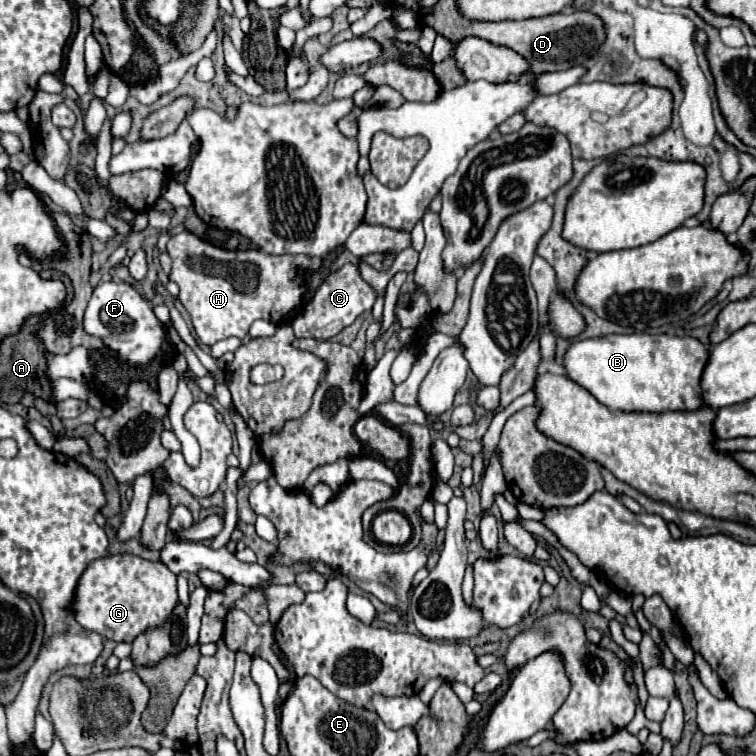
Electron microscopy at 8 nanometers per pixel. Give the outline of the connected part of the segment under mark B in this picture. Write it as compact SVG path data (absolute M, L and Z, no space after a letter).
M633 333L633 335L605 335L595 339L573 341L565 351L563 367L571 381L585 387L599 403L607 405L609 409L659 413L659 411L677 411L677 409L693 411L703 405L699 379L707 359L709 359L707 349L703 347L701 341L693 337Z

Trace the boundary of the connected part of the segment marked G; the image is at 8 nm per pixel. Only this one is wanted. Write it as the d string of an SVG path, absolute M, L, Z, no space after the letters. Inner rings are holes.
M109 555L89 563L83 571L69 611L87 631L95 631L115 643L133 643L147 629L163 627L177 603L177 575L161 561L147 561L135 555Z

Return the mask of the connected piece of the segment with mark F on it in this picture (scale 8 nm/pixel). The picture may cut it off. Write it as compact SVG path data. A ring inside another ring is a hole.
M115 281L99 283L93 289L93 295L85 309L83 329L89 335L99 337L107 349L117 353L121 363L127 363L131 367L147 365L149 361L153 361L153 357L161 351L167 333L165 325L155 317L153 305L129 283L115 283Z

